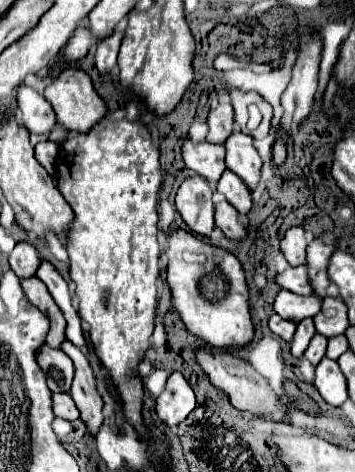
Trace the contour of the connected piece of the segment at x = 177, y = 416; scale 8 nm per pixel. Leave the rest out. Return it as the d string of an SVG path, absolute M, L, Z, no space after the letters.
M174 372L164 392L156 398L156 414L166 426L178 426L196 408L194 392L180 372Z

